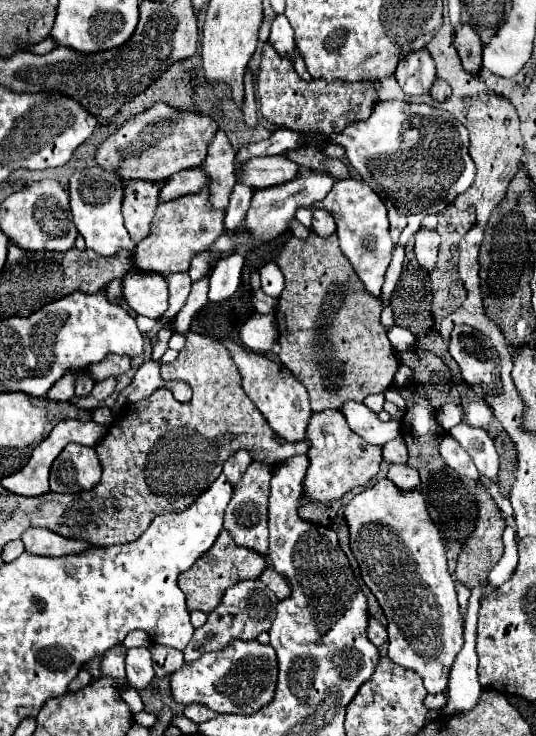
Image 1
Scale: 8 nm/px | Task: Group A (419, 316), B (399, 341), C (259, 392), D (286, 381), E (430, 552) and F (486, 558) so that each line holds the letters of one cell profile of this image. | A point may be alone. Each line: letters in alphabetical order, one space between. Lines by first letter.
A
B
C D
E
F

